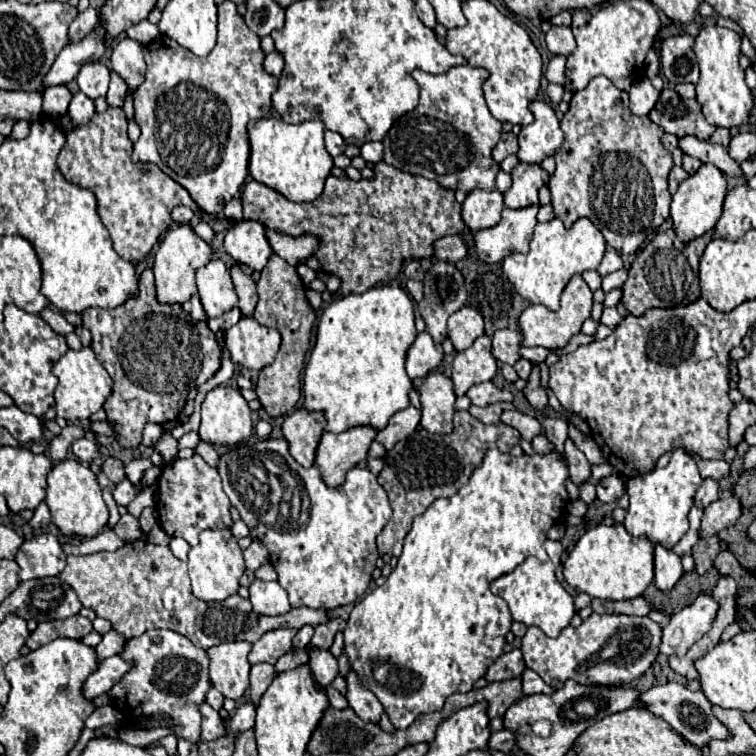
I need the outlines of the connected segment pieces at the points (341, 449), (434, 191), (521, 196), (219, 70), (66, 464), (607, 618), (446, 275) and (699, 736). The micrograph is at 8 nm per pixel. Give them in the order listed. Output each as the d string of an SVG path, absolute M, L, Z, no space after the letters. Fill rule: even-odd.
M358 426L340 434L324 432L316 448L316 468L326 486L342 486L346 472L366 458L366 452L376 438L376 430L370 426Z
M378 162L374 174L374 180L362 178L360 182L330 174L322 194L310 204L294 204L280 192L248 180L242 190L244 218L258 220L278 232L318 236L320 266L341 280L337 294L362 294L378 282L394 280L406 260L430 258L434 240L464 230L460 204L452 190L444 190L428 178L396 170L386 162Z
M518 164L512 172L512 188L504 194L506 208L528 208L538 204L538 190L548 184L546 174L538 164Z
M224 2L218 6L218 42L214 50L198 58L190 50L182 48L168 36L158 36L144 48L146 60L146 80L134 94L134 108L142 134L134 144L134 162L152 162L172 180L182 184L194 202L206 214L222 214L224 204L240 196L240 186L248 176L250 144L246 124L254 118L264 118L272 108L272 92L278 88L278 78L264 72L264 52L260 48L260 38L252 34L244 18L236 12L234 2Z
M62 460L54 464L48 474L48 490L44 502L50 508L50 520L64 536L92 538L100 534L108 524L108 508L102 498L96 474L78 460Z
M592 614L578 628L566 626L556 638L548 638L538 626L530 626L522 638L522 654L528 668L552 686L560 688L568 678L580 684L622 686L640 678L656 660L662 626L648 616Z
M436 260L424 278L424 298L416 304L426 322L426 332L436 344L442 344L448 330L448 316L460 310L466 302L466 286L460 270L448 262Z
M668 682L668 684L662 684L662 686L654 686L646 692L640 694L640 704L652 712L654 716L666 720L676 732L680 732L688 742L692 742L694 746L698 748L704 748L708 746L708 742L712 738L728 738L728 730L714 718L712 714L712 704L708 702L708 698L704 696L702 690L698 692L692 692L688 690L686 686L682 684L676 684L676 682Z

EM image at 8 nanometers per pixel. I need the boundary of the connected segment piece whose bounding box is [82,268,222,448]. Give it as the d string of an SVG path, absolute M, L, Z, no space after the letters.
M146 268L138 280L138 294L128 302L104 310L82 312L84 326L92 332L92 350L114 380L114 392L106 400L106 422L114 428L122 448L136 448L148 422L166 424L178 420L188 390L210 380L220 368L220 346L206 322L194 322L182 306L158 304L154 274Z

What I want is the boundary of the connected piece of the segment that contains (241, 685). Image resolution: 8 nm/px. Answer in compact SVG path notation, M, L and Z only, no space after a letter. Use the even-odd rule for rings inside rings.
M226 642L208 650L210 682L226 698L240 700L250 686L250 642Z

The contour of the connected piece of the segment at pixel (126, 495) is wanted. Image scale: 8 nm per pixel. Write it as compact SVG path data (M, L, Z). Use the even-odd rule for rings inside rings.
M122 480L116 488L114 488L114 500L118 506L128 506L128 502L132 502L132 498L136 496L136 488L132 486L130 480Z

